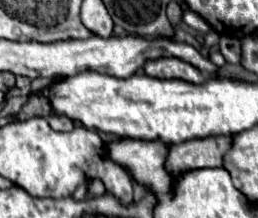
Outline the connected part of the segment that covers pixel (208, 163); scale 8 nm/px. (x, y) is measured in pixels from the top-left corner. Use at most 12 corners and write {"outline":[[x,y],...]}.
{"outline":[[230,135],[182,141],[170,147],[174,175],[222,167]]}

